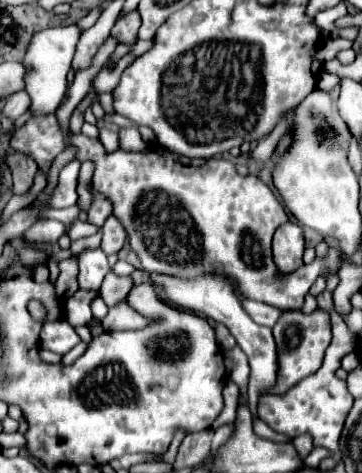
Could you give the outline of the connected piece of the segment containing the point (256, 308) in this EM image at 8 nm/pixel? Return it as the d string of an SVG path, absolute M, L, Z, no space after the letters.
M241 300L241 304L253 322L257 322L261 326L269 326L269 328L277 322L277 316L281 316L281 312L283 312L283 310L277 310L269 304L253 302L253 300Z

